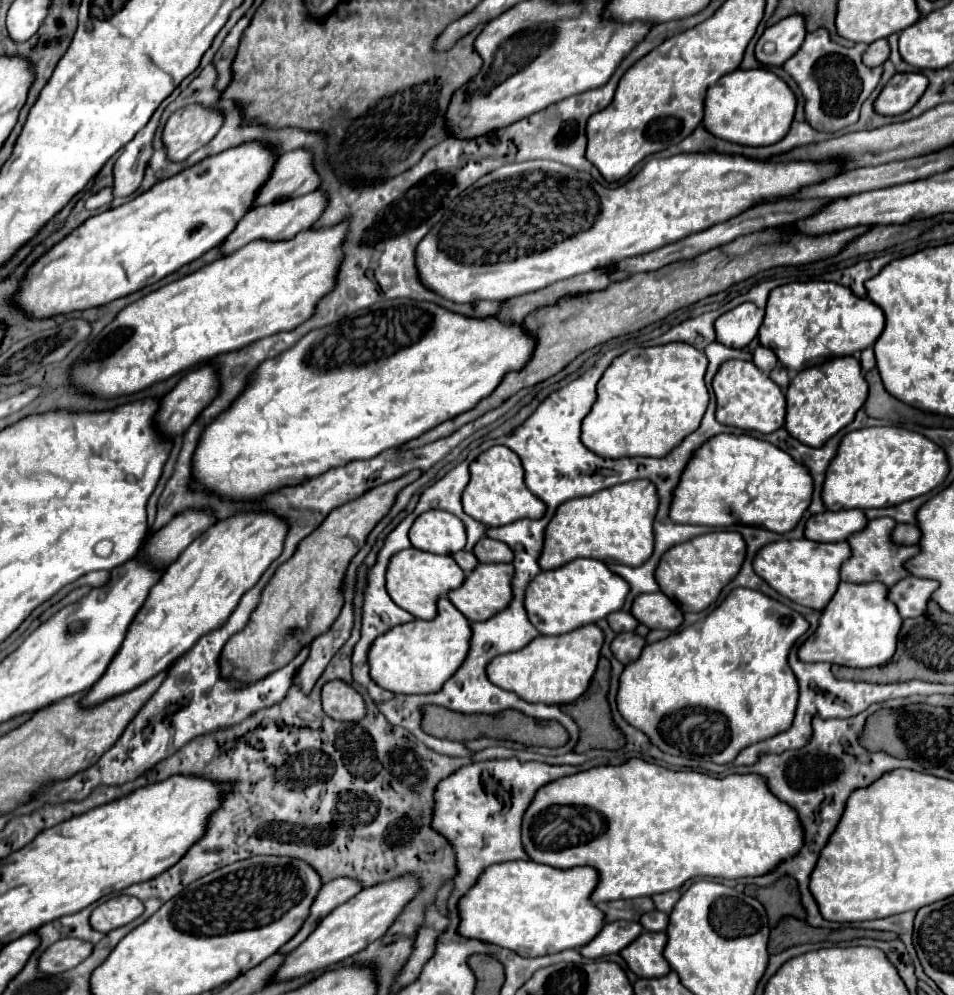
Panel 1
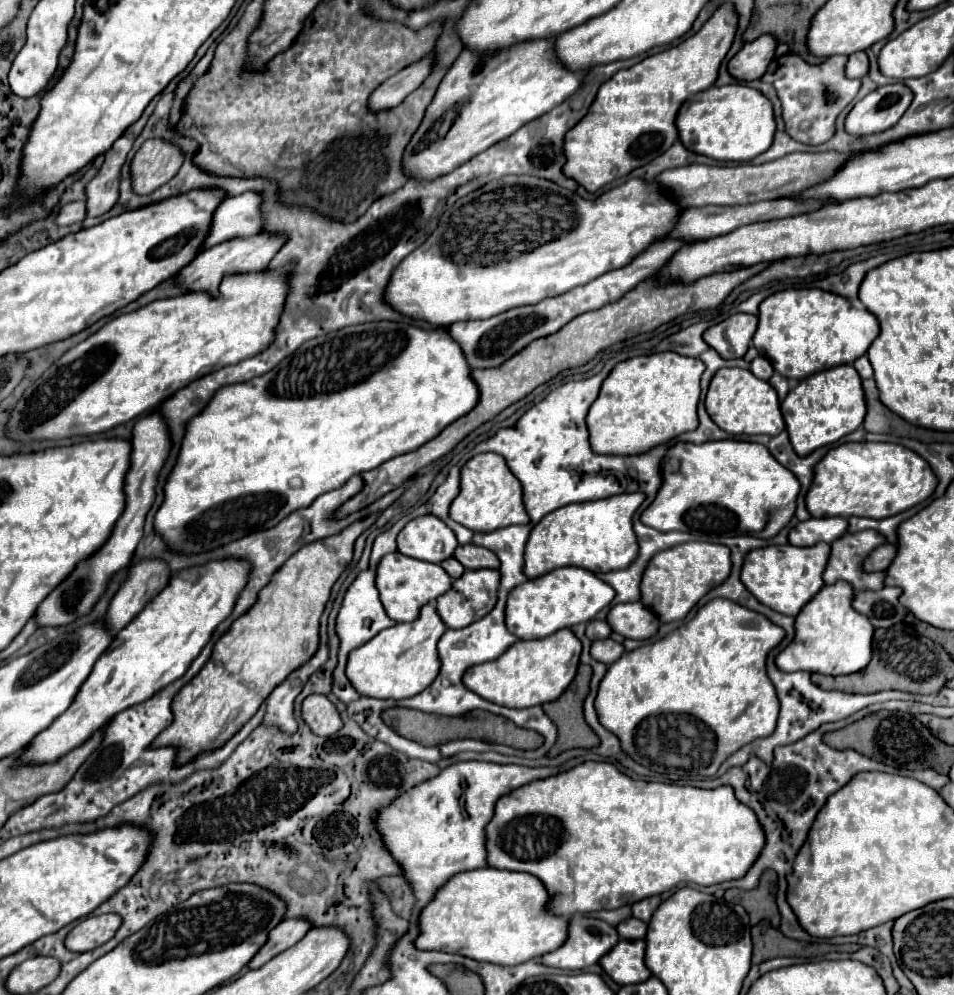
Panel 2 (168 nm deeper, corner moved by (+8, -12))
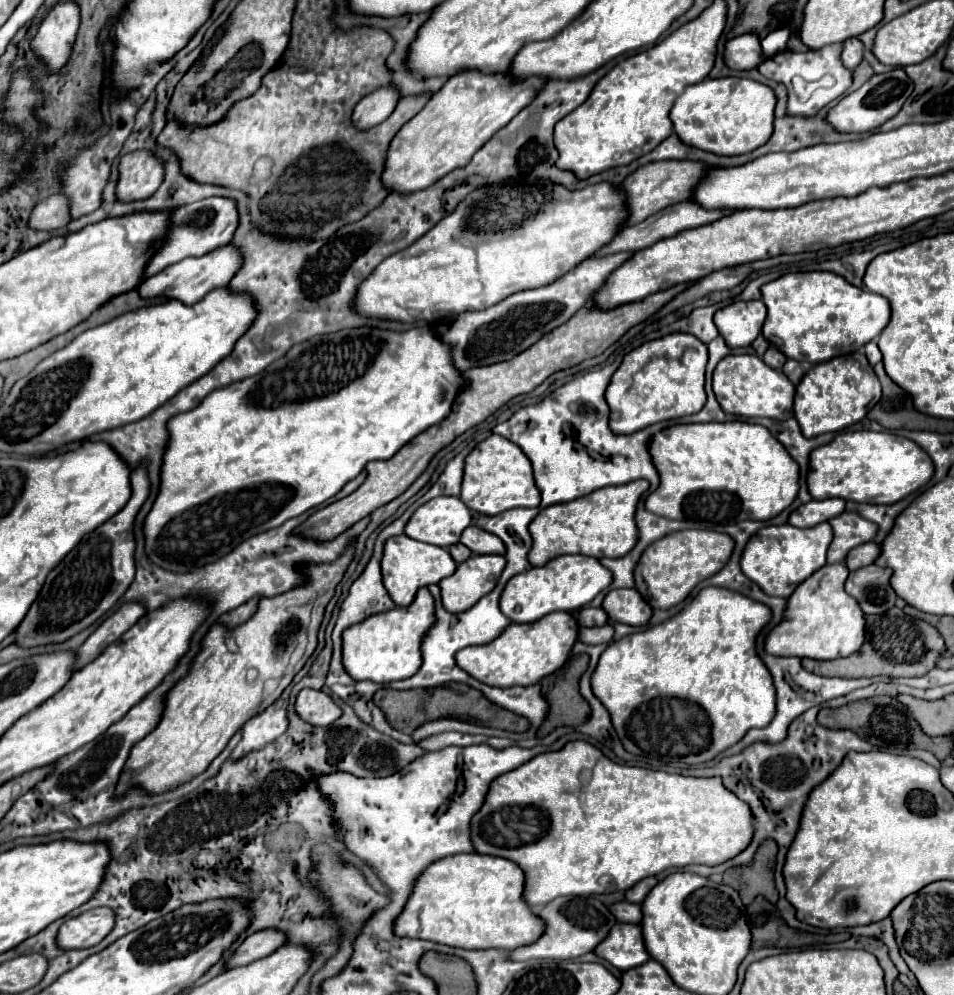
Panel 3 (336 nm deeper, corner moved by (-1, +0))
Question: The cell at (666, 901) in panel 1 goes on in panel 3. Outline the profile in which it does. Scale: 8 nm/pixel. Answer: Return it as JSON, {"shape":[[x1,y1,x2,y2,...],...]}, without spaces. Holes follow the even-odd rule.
{"shape":[[650,876,650,878,644,878,642,882,638,882,638,884,634,884,630,890,626,890,624,892,624,898,628,900,628,902,636,902,636,904,640,904,642,902,642,898,646,898,646,894,650,892,650,888,654,888,656,886,656,878,654,876]]}

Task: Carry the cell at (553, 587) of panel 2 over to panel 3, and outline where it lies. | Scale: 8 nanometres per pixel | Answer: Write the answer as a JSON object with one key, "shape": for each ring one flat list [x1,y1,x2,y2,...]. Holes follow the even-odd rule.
{"shape":[[558,556,540,568,530,568,512,576,500,596,500,610,512,622,534,622,556,610,580,610,598,592,608,588,610,582,610,570,606,570,596,558]]}

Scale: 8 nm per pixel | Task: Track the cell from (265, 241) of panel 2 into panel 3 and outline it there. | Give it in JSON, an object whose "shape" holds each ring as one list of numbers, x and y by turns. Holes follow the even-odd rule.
{"shape":[[226,244,226,246,220,246,214,252,208,252,200,258,188,258,188,260,168,266,166,270,162,270,156,276,142,282,138,286,138,294,142,298,164,296,164,298,176,298,186,304,196,304,208,292,212,292,216,288,224,288,226,282,230,280,230,274,234,274,234,270,238,270,238,252,234,252,234,248,230,244]]}

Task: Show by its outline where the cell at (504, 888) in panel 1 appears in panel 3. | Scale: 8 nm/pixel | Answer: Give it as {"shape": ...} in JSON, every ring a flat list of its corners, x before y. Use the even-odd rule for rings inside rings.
{"shape":[[478,852,452,854,432,862,414,882,414,888,404,904,404,910,394,920,394,934,408,938,422,938,446,946,480,950,480,948,504,948,514,950,530,944,542,934,542,920,526,908,522,902,522,870,514,862,494,856,482,856]]}

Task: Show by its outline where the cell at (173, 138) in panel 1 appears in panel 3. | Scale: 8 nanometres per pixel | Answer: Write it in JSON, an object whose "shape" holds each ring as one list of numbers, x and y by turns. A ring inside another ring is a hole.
{"shape":[[146,150,124,154,118,164,118,202,146,200,162,184,162,162]]}

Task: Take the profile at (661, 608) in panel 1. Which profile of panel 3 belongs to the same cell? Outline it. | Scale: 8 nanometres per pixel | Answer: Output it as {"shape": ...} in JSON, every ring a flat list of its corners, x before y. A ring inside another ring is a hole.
{"shape":[[634,588,610,590,602,600,602,610,612,622,630,626,644,626,652,616,652,608,642,602,642,596]]}

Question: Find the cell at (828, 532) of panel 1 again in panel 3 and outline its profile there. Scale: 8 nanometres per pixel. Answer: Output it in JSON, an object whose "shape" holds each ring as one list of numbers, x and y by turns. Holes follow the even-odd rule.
{"shape":[[826,498,826,500,810,500,808,504,802,504,788,516,788,524,796,528,808,528,816,526,818,522,828,522,830,518,844,512,846,502,842,498]]}

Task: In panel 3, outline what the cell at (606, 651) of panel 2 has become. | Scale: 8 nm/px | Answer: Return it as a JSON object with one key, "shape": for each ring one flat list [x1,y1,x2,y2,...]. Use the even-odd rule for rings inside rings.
{"shape":[[610,624,600,628,578,628,578,640,584,644,608,644,614,636,614,630]]}

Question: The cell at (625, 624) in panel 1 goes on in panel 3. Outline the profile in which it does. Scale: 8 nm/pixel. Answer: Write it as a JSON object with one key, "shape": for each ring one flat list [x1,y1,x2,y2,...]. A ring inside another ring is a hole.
{"shape":[[582,608,576,614,576,620,580,626,602,626,608,622,608,616,602,608]]}

